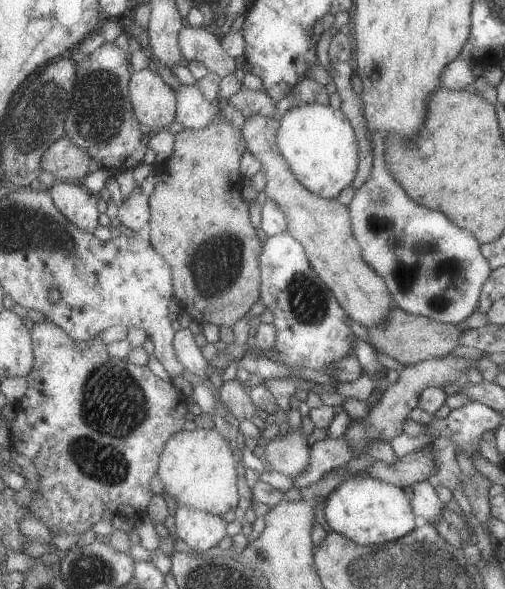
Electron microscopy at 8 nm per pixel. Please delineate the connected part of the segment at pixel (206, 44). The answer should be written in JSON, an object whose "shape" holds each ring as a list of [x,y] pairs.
{"shape":[[[187,24],[180,31],[180,44],[185,58],[203,62],[210,72],[221,78],[237,71],[235,58],[225,51],[221,38],[215,37],[207,28]]]}

